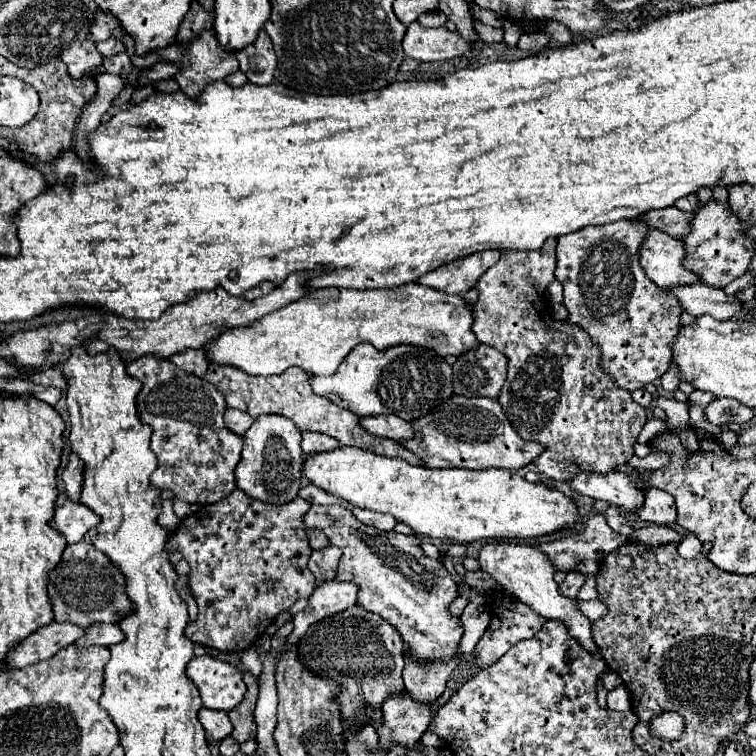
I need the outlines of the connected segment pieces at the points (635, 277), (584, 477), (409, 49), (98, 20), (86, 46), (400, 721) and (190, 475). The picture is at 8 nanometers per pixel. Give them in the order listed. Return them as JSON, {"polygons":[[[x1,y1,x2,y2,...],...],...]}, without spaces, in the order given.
{"polygons":[[[618,221,610,225,598,225,598,227,586,227,574,233,568,233,566,237,558,237,558,265,556,265,556,279,564,287,564,305,570,313,568,321,584,329,590,339,600,347,600,369,610,375,620,389,636,391,642,389,646,383,652,383,654,379,660,379,670,361,672,361,672,345,678,339,680,321,678,315,682,313,678,309,678,303,672,301,672,297,666,297,644,273,638,261,638,245,642,243,644,235,648,231,646,223,638,221]],[[580,469,568,483,574,491,582,495,588,495,592,499,604,499,626,511,636,511,644,501,644,495,636,487,636,481,622,471,592,473,592,471]],[[412,23,406,29,402,39,402,49,406,57,416,61,440,61,462,55,470,49,472,43,462,41,458,33,448,31,446,27,422,27,420,23]],[[98,9,96,15,94,15,94,21,92,21,92,27,90,27,90,37,94,41,106,41,106,39,112,37,112,31,118,25,120,25,120,21,112,13]],[[90,39,74,41,60,57,68,65,68,73,74,79,80,79,80,77,92,73,102,61,102,55,96,51,94,41,90,41]],[[406,689,390,693,390,697,386,697,382,705,386,725,378,729,382,747,390,749,390,745,394,743,402,743,406,747,414,745,428,729,434,709,436,703,428,705,426,701,414,701,414,697]],[[154,355,128,363,126,371,144,383,136,401,142,421,154,429,152,451,158,457,158,469,152,473,152,485,160,491,170,489,186,503,208,505,230,495,236,489,234,469,240,461,242,437,226,429,222,421,226,403,214,385]]]}

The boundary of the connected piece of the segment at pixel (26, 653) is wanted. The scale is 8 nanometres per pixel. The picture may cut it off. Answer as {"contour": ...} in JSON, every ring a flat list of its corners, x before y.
{"contour":[[52,621,50,625,40,627,36,633,26,637,16,649,12,649,6,655,4,663,8,669,22,669,26,665,46,661,52,655,56,655,60,649,64,649,66,645,80,639,82,633,84,633,82,627]]}

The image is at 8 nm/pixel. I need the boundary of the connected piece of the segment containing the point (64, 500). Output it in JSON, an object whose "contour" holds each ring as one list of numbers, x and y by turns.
{"contour":[[60,493,56,499,56,513,50,521,50,527,64,535,66,543,78,543,82,541,84,533,90,531,100,523,100,517,88,509,82,503,74,503,66,497,66,493]]}

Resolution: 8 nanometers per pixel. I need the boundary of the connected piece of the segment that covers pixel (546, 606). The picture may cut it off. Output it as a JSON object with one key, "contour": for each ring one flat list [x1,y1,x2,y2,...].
{"contour":[[486,543,480,549,478,561,482,565,482,571,490,573,508,593,512,593,522,603,530,605,542,617,564,621,570,635,574,639,578,639,578,643,586,651,590,651,590,653,596,651,592,631,590,631,590,627,592,627,590,619,580,611,576,599,570,599,570,597,560,593,556,581,552,579,554,567,546,561,546,555,542,555,542,551,534,549,532,545,520,545,520,543]]}

